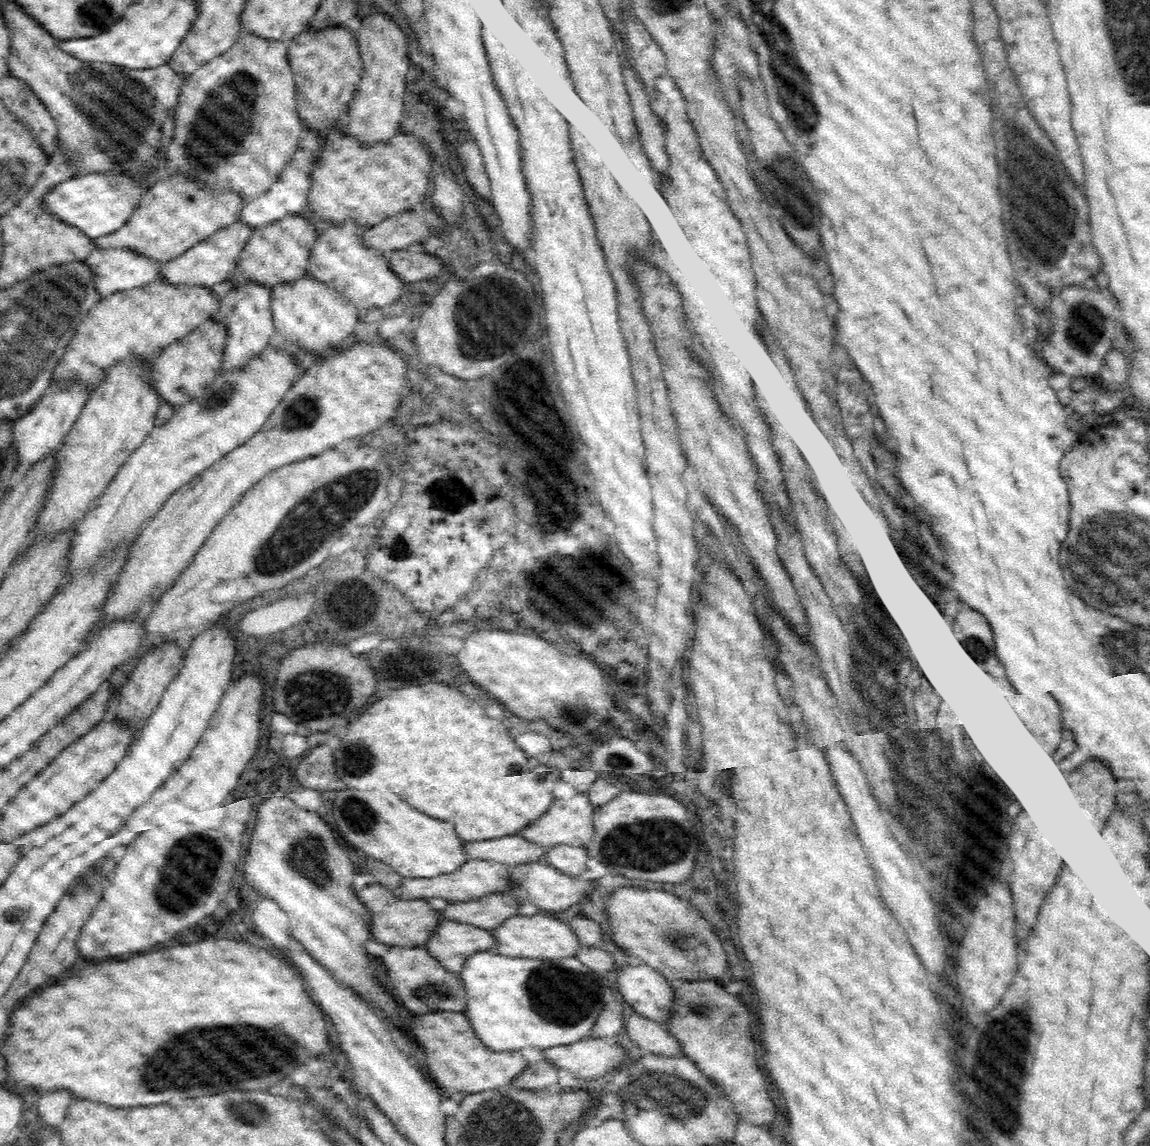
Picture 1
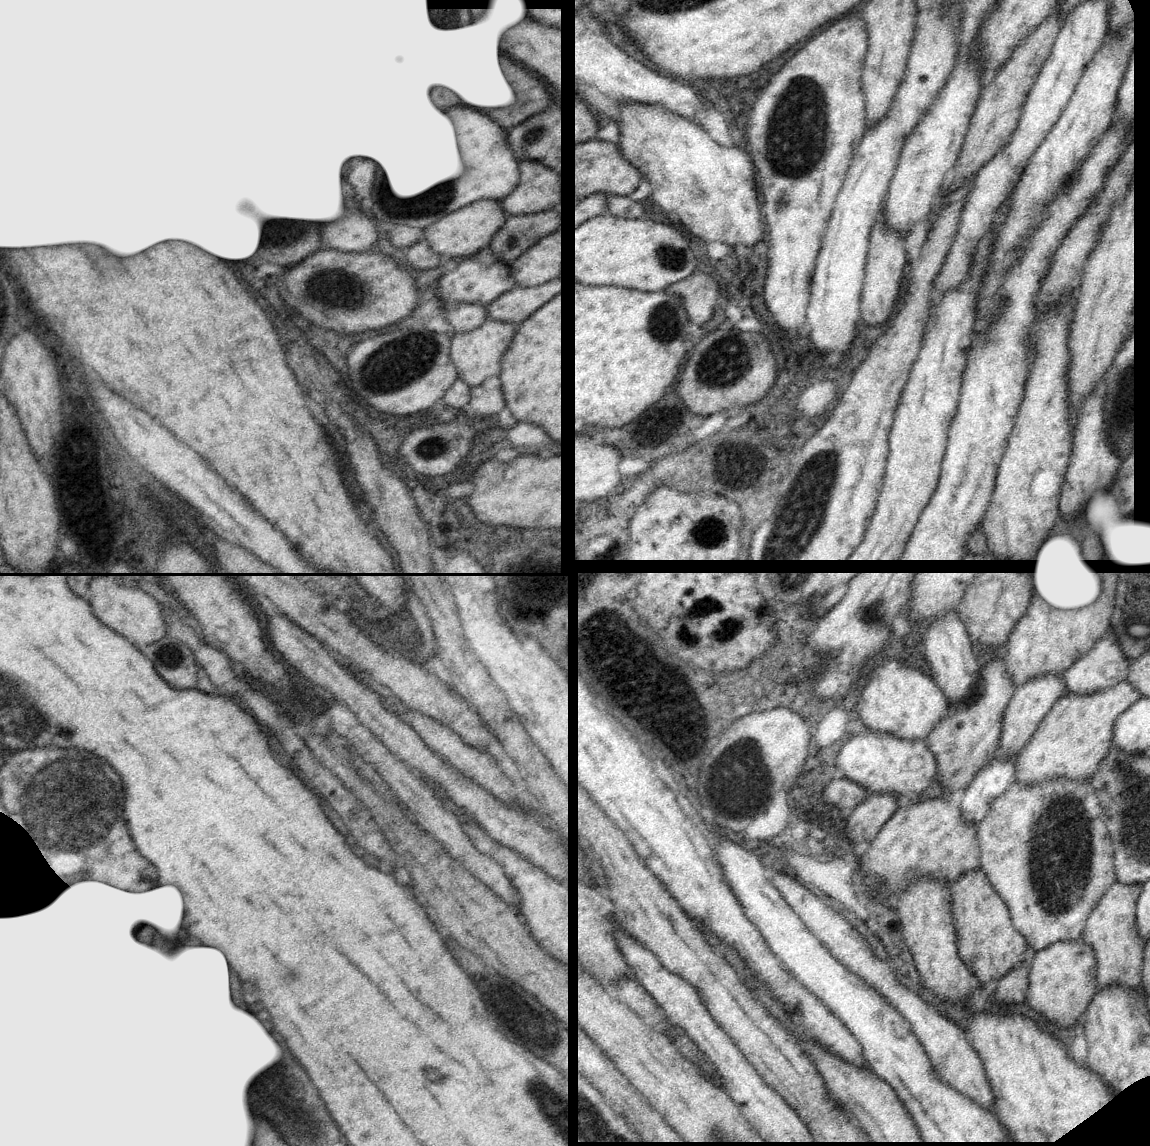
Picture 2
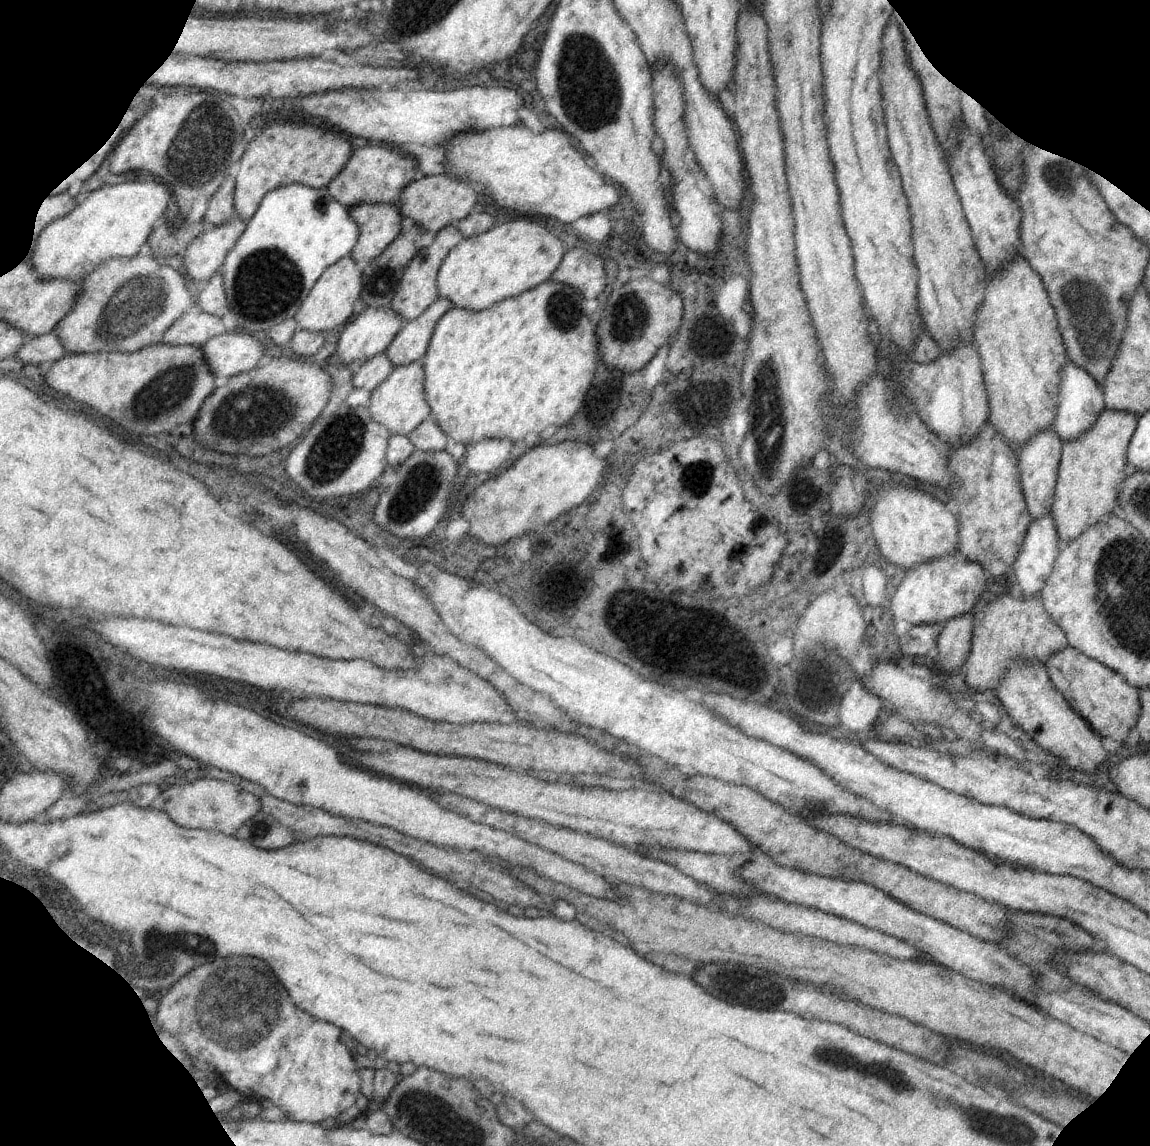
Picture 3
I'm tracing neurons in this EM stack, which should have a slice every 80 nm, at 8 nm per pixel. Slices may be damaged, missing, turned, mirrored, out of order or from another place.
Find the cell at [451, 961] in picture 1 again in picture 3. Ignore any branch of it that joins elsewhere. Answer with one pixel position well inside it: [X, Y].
[379, 224]

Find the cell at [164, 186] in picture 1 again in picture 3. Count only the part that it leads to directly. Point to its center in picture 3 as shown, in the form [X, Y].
[1092, 467]

